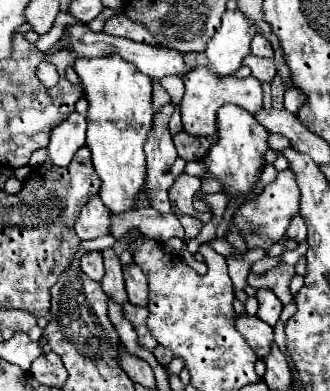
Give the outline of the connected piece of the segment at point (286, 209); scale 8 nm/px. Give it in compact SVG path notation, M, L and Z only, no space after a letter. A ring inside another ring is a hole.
M285 169L277 175L277 179L273 183L269 183L255 201L247 201L247 205L241 205L233 217L235 225L239 227L241 235L245 237L247 241L247 247L253 249L253 247L263 247L263 249L269 249L273 243L277 243L279 239L285 237L285 231L291 223L291 219L299 213L299 199L301 199L301 193L299 193L299 185L297 185L297 175L291 171L291 169ZM253 227L265 227L265 233L263 235L255 235L253 233Z

